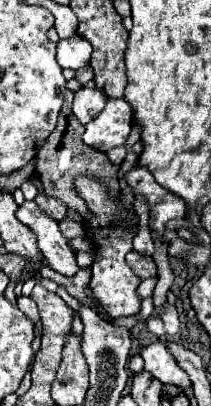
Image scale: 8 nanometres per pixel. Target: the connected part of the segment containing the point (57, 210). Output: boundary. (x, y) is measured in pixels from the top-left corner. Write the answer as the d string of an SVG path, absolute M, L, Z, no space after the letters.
M38 194L36 198L34 198L34 202L38 204L38 208L46 214L46 216L50 216L52 220L64 220L66 218L66 206L60 202L60 200L56 200L56 198L50 198L50 196L46 196L46 194Z

